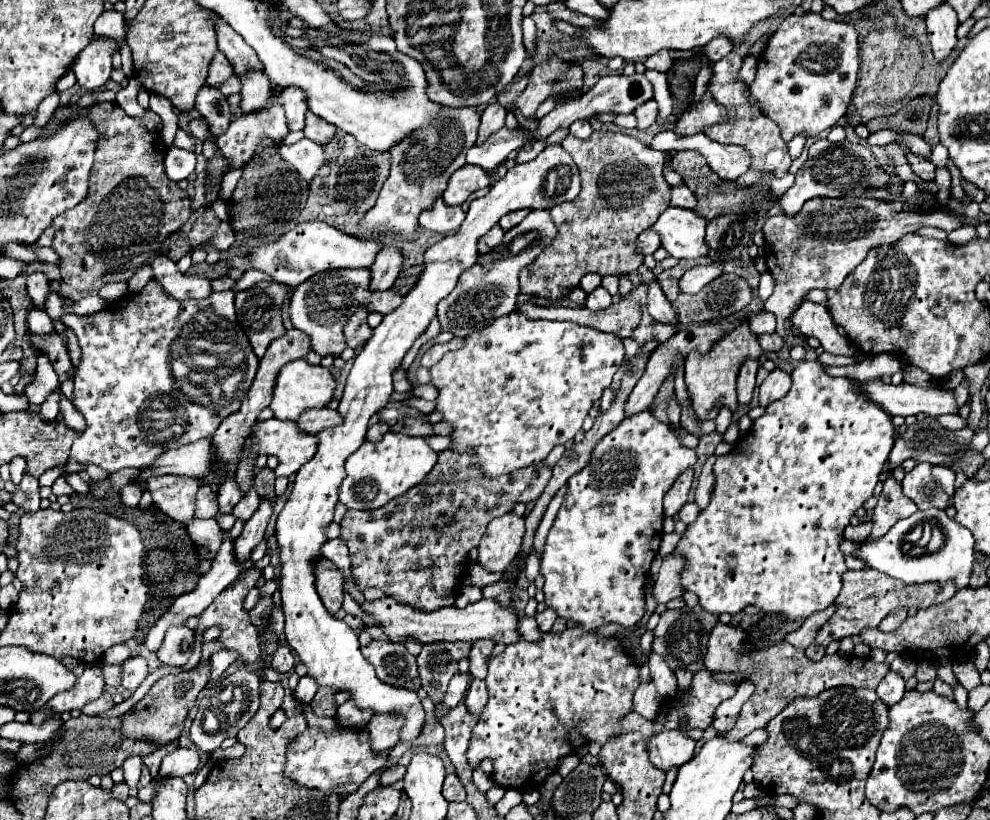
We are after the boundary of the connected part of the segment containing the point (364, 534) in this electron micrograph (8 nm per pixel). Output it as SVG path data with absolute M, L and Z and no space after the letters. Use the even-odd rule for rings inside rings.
M442 451L442 453L438 453L438 463L434 465L434 469L424 477L422 483L418 483L416 487L412 487L408 493L404 493L404 495L400 495L400 497L388 501L386 505L382 505L382 507L376 509L376 511L346 511L346 515L342 517L342 521L340 521L340 539L348 545L350 561L352 561L352 575L354 575L354 579L356 579L358 591L364 593L364 591L368 591L368 589L382 589L382 591L384 591L388 597L392 597L394 601L398 601L398 603L402 603L402 605L410 605L410 607L414 607L414 609L418 609L418 611L434 611L434 609L452 605L454 599L456 599L456 595L458 595L458 591L460 591L460 577L462 577L462 573L466 573L466 569L468 569L468 567L466 567L466 555L468 555L468 551L470 551L472 547L476 547L476 545L480 543L480 539L482 539L482 535L484 535L484 531L486 531L486 525L488 525L494 517L500 517L500 515L512 511L512 507L514 507L516 503L520 503L520 501L528 501L528 503L536 501L536 499L540 497L540 493L544 491L546 483L550 481L550 477L552 477L552 469L550 469L550 467L544 467L544 463L536 463L536 465L530 465L528 469L518 469L516 473L508 473L508 475L504 475L504 477L486 479L486 477L482 477L480 469L476 469L476 459L474 459L474 457L470 457L470 455L460 455L460 453L454 453L454 451ZM450 519L454 519L454 523L452 523L450 527L444 527L444 531L436 531L438 525L442 527L442 525L446 525Z

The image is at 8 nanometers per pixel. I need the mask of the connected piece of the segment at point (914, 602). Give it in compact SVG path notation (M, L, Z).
M862 569L862 571L846 571L842 577L842 591L836 599L836 613L820 627L816 639L812 645L806 647L806 655L812 661L818 661L824 657L824 649L828 647L830 641L834 639L844 639L848 635L856 635L862 627L878 627L888 613L894 609L924 609L932 605L940 605L948 601L954 593L956 587L946 583L946 585L936 585L936 583L926 583L926 585L906 585L902 581L896 581L876 569Z

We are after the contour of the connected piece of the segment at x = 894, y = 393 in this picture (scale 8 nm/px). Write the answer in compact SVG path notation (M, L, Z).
M872 381L860 387L868 399L882 405L890 415L908 417L926 413L930 417L936 417L942 413L958 413L954 395L946 389L920 389L910 383L892 385L882 381Z

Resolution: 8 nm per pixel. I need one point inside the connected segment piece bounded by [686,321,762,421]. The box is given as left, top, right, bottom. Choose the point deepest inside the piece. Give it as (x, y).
(711, 377)

